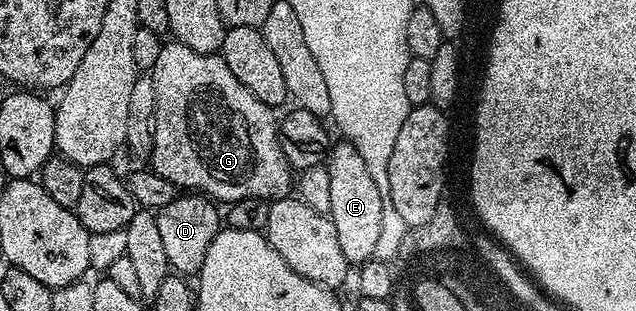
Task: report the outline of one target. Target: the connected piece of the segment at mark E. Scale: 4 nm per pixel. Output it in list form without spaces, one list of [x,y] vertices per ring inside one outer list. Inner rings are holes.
[[[347,139],[340,142],[340,145],[339,142],[332,144],[325,162],[331,192],[329,216],[337,227],[337,239],[341,243],[341,251],[345,251],[345,259],[352,266],[358,267],[375,257],[377,235],[381,235],[381,215],[385,211],[385,199],[381,191],[377,191],[377,183],[373,183],[373,178],[365,167],[365,159],[361,159],[357,147]]]

